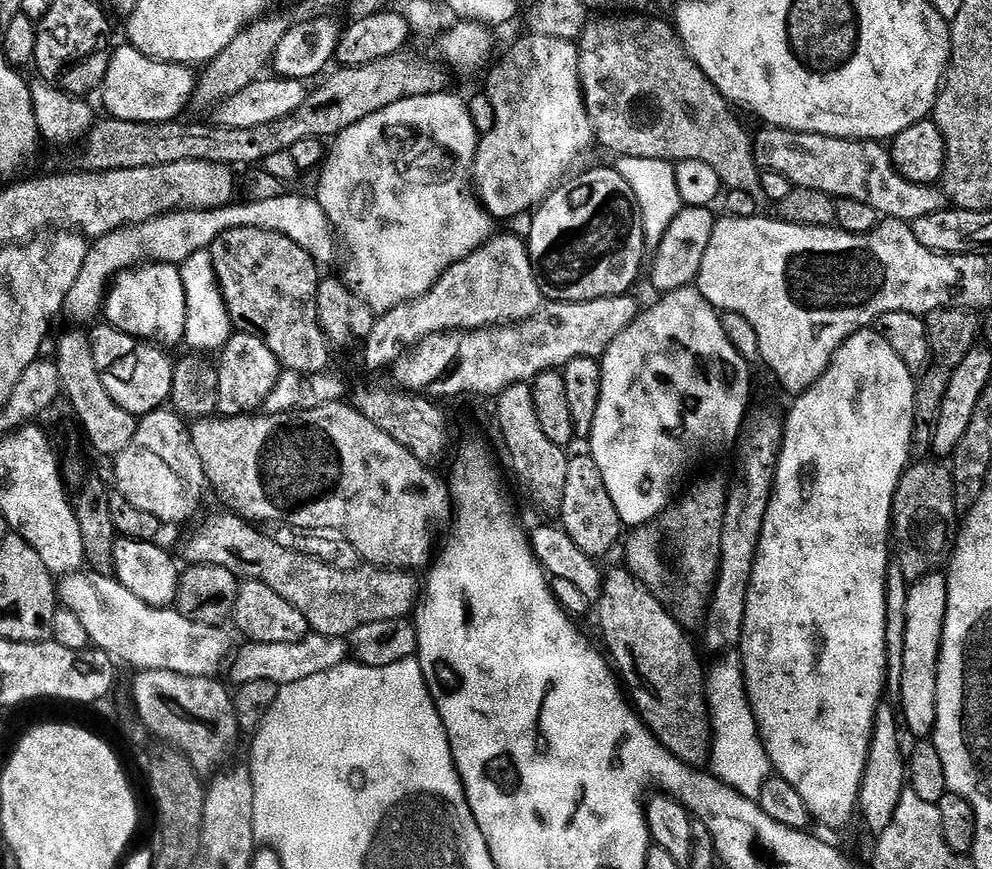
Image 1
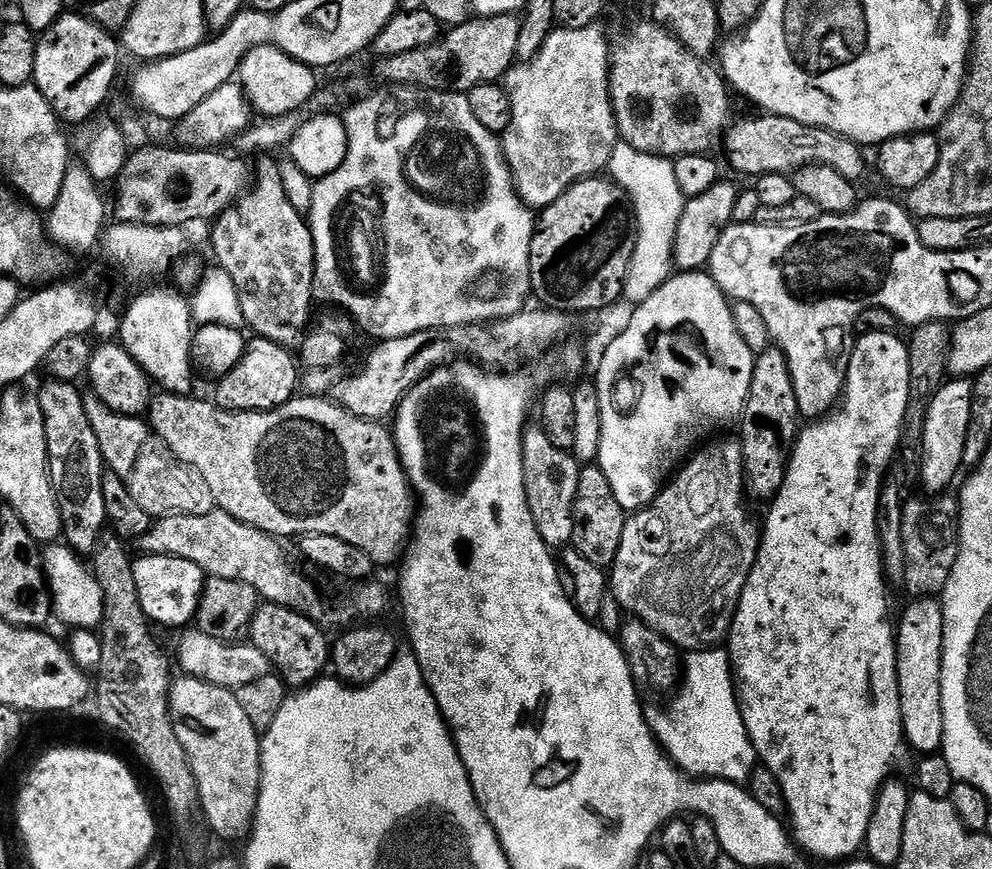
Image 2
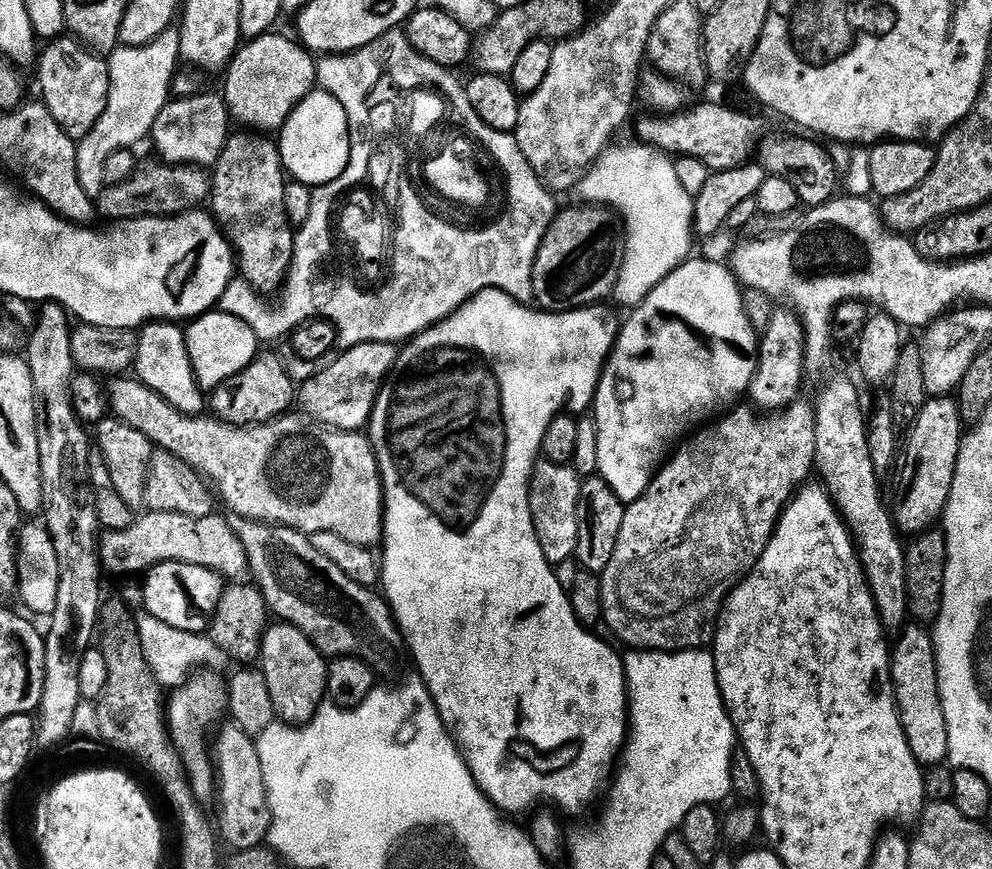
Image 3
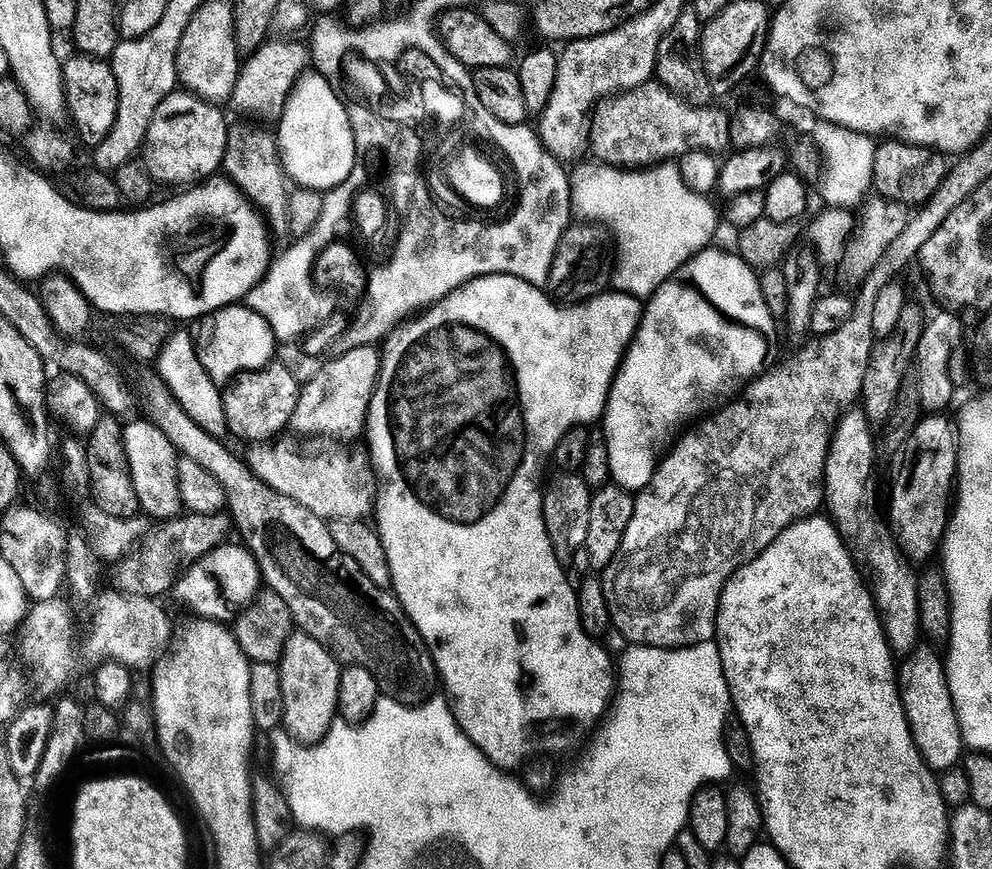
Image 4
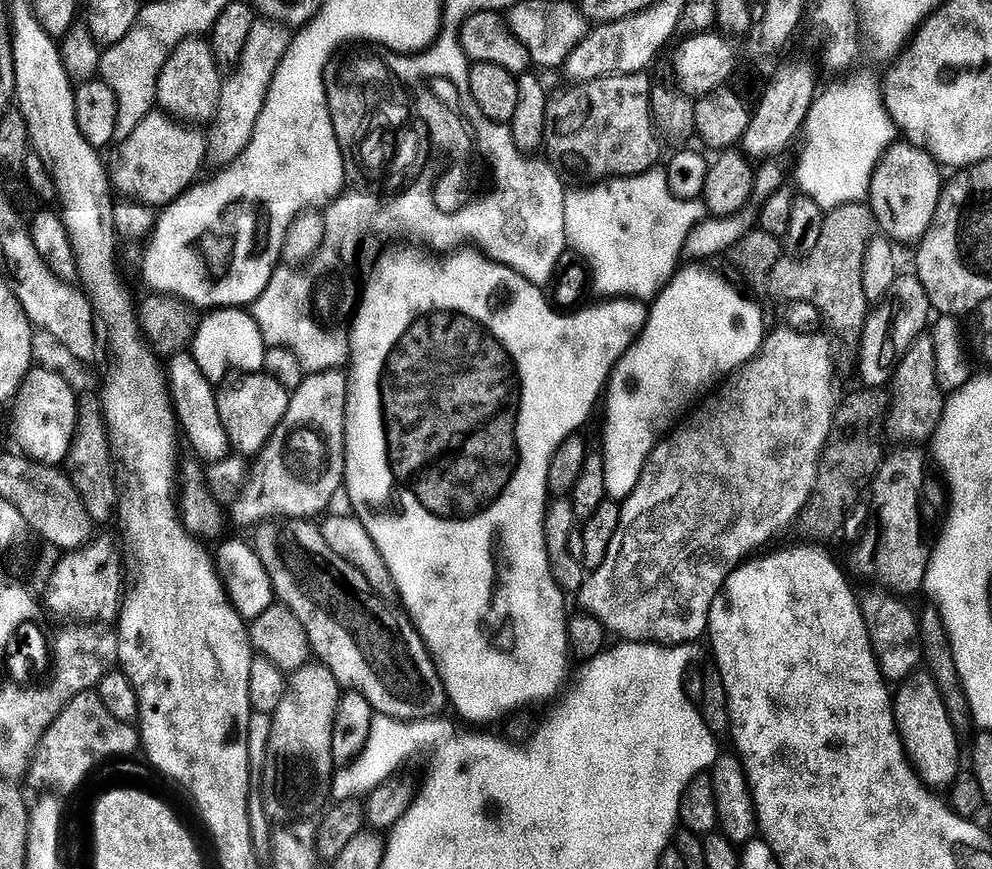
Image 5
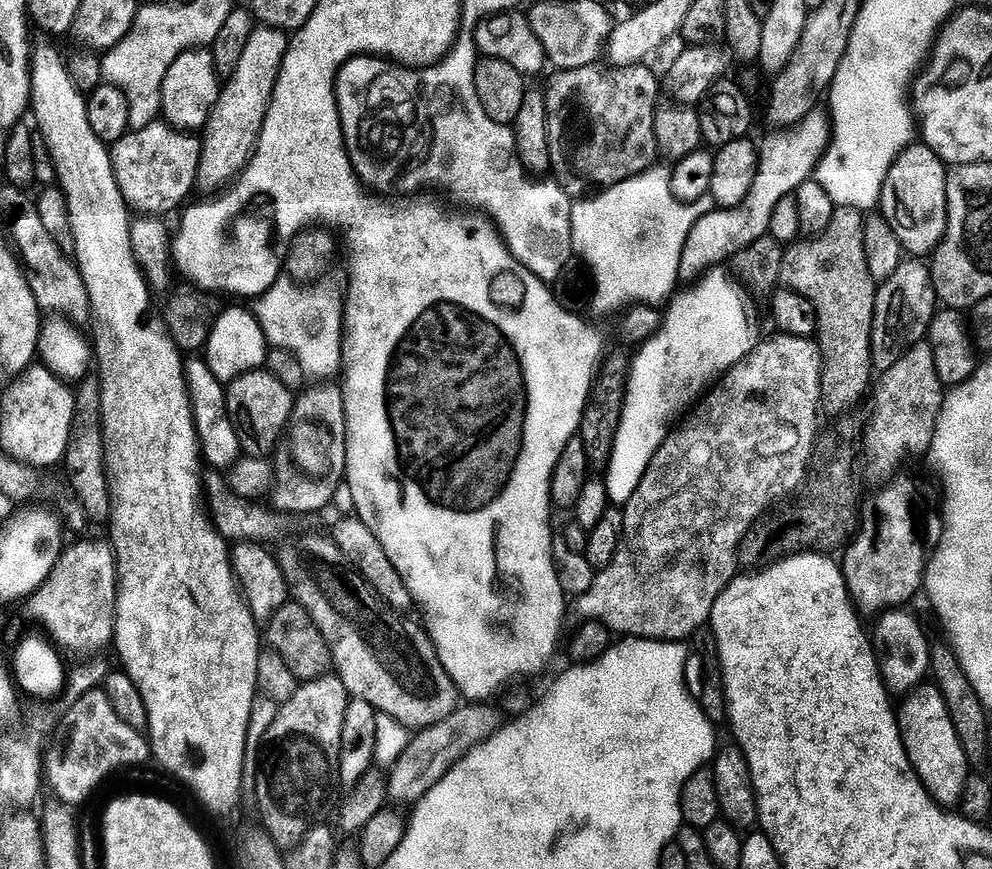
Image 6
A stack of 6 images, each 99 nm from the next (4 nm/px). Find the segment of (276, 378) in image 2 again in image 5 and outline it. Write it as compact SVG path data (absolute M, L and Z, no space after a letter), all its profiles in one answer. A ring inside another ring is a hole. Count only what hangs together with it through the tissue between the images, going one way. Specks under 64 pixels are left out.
M263 371L232 374L219 385L216 401L226 426L229 445L245 458L261 453L275 430L286 418L290 392L273 375Z

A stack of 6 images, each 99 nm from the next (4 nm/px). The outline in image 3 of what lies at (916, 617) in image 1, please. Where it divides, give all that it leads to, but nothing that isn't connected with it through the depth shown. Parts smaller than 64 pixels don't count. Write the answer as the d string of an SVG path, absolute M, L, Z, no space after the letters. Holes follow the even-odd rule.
M916 626L920 628L908 628L905 627L903 629L904 637L901 638L900 641L895 641L894 644L894 655L892 657L892 680L896 684L896 700L900 704L900 714L904 718L904 729L906 730L906 734L908 735L908 740L912 744L912 750L916 754L916 759L920 761L921 765L929 766L928 764L940 764L943 760L947 761L949 759L950 753L948 750L948 729L950 727L948 723L948 719L946 718L946 710L944 709L944 700L940 696L940 663L938 662L938 658L936 657L936 641L934 639L933 633L931 631L928 632L927 627L924 626Z

